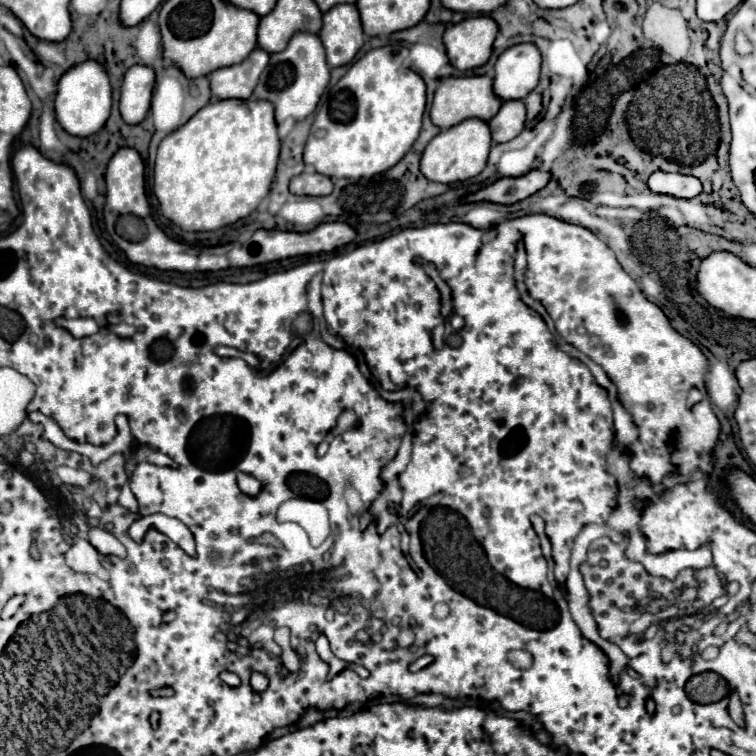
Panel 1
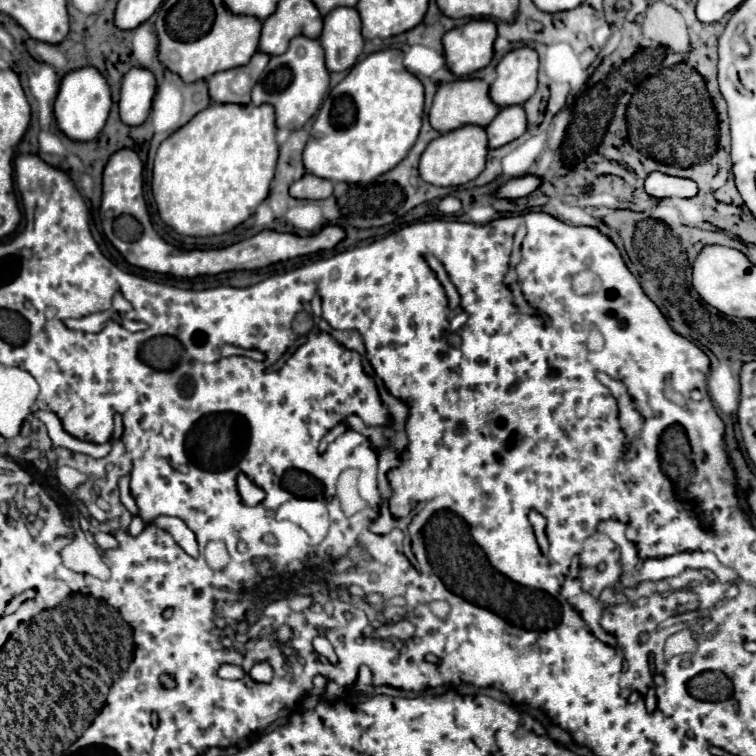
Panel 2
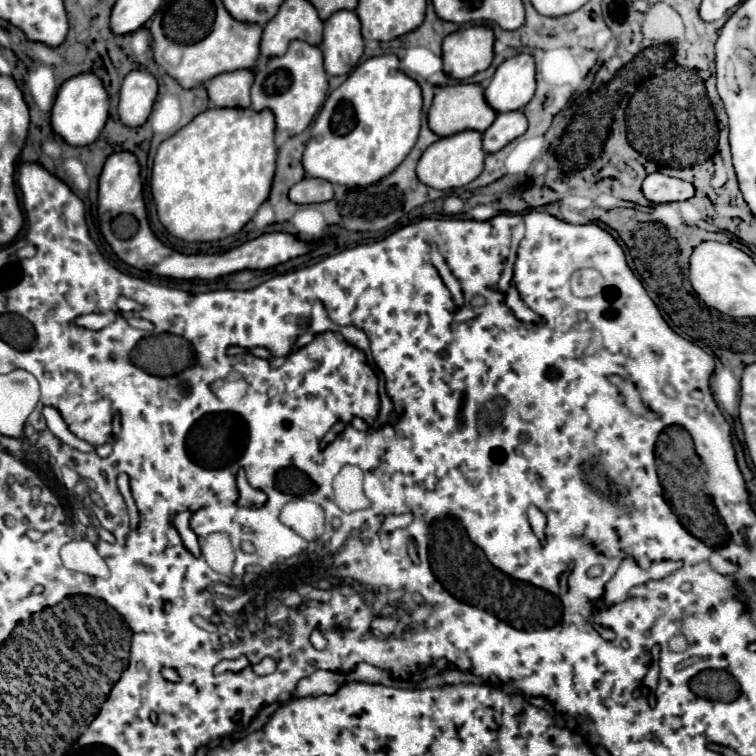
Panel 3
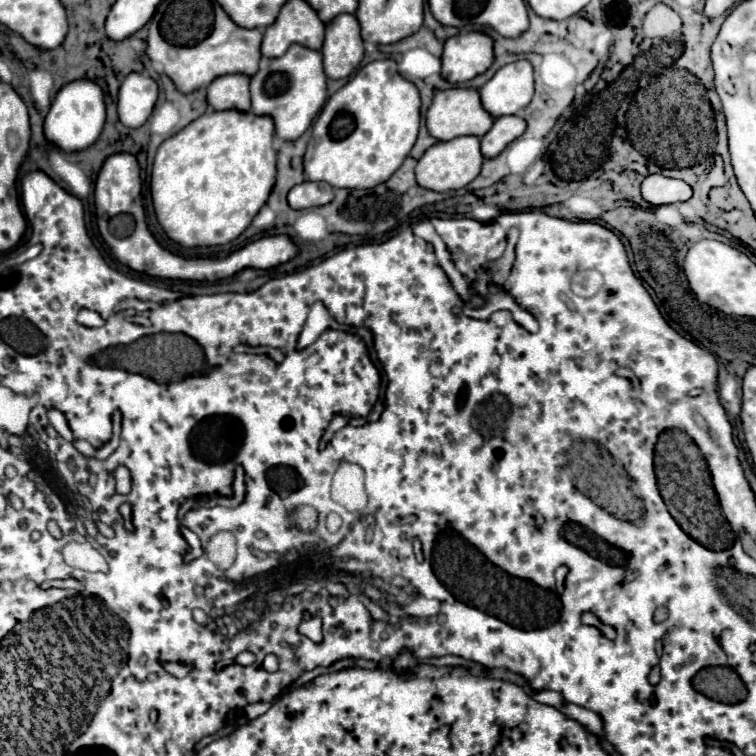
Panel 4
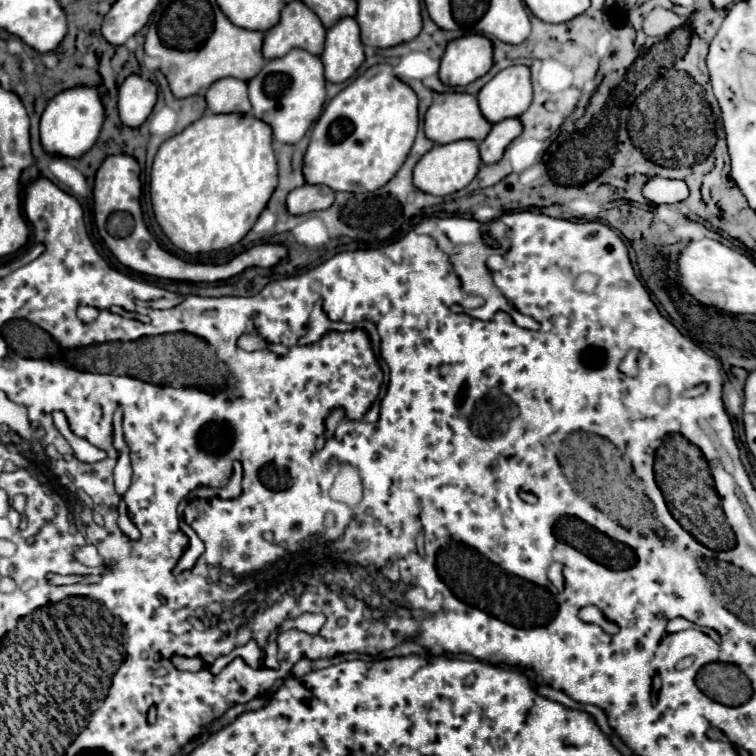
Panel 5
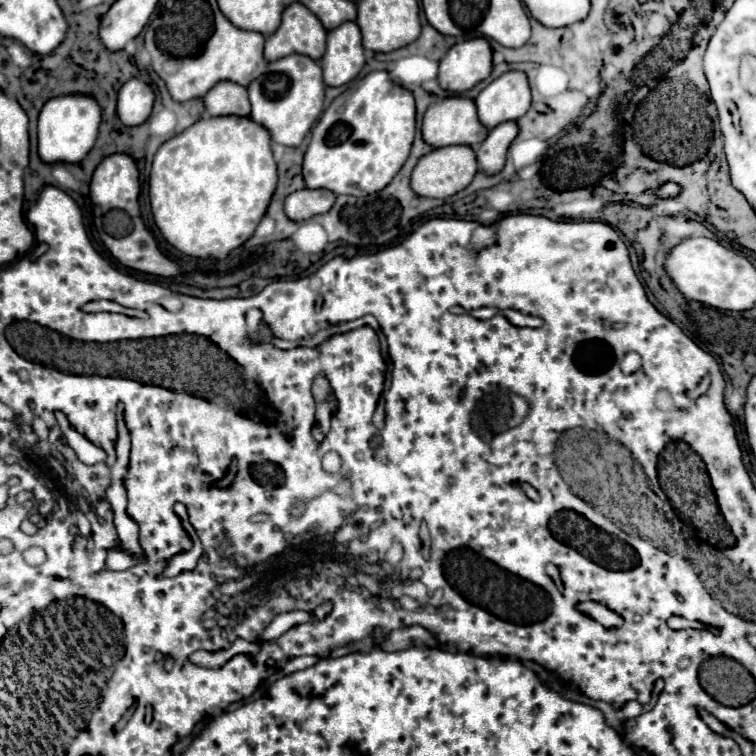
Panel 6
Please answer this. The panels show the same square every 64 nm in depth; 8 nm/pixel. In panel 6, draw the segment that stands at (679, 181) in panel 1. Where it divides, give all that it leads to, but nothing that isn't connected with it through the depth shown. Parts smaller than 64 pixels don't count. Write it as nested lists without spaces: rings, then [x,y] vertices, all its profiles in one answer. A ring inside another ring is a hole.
[[[664,182],[662,186],[658,186],[658,188],[654,190],[654,194],[656,194],[658,198],[662,198],[662,200],[666,200],[666,198],[676,198],[680,192],[682,192],[682,186],[676,184],[676,182]]]

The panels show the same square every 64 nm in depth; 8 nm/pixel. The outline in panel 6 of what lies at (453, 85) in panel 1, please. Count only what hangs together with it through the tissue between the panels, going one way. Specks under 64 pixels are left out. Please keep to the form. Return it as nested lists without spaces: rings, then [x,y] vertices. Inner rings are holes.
[[[444,96],[438,98],[424,114],[424,122],[422,122],[422,136],[424,140],[428,140],[428,144],[432,144],[432,148],[440,148],[440,146],[450,146],[450,144],[468,144],[472,148],[476,148],[484,136],[488,136],[488,128],[480,122],[478,118],[478,110],[472,98],[464,98],[464,96]]]

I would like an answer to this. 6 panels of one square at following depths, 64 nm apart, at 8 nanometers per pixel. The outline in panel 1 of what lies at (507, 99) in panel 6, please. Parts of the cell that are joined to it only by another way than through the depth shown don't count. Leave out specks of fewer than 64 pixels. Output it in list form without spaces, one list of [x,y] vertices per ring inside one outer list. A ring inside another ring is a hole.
[[[532,42],[516,44],[504,50],[496,60],[494,92],[500,100],[526,98],[534,90],[540,76],[540,50]]]

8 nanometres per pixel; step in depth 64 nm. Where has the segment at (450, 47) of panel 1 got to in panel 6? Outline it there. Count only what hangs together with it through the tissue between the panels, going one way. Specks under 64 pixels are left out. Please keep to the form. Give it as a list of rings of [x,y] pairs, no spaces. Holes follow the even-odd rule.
[[[468,38],[454,44],[440,60],[438,82],[444,90],[464,92],[492,70],[492,48],[486,38]]]

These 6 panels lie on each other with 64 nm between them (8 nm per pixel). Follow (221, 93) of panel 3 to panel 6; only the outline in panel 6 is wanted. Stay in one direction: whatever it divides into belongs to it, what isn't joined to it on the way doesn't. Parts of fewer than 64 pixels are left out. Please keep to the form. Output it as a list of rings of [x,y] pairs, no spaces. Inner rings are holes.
[[[222,80],[214,88],[208,90],[204,96],[204,104],[210,116],[248,116],[250,114],[250,104],[248,104],[248,92],[244,86]]]

